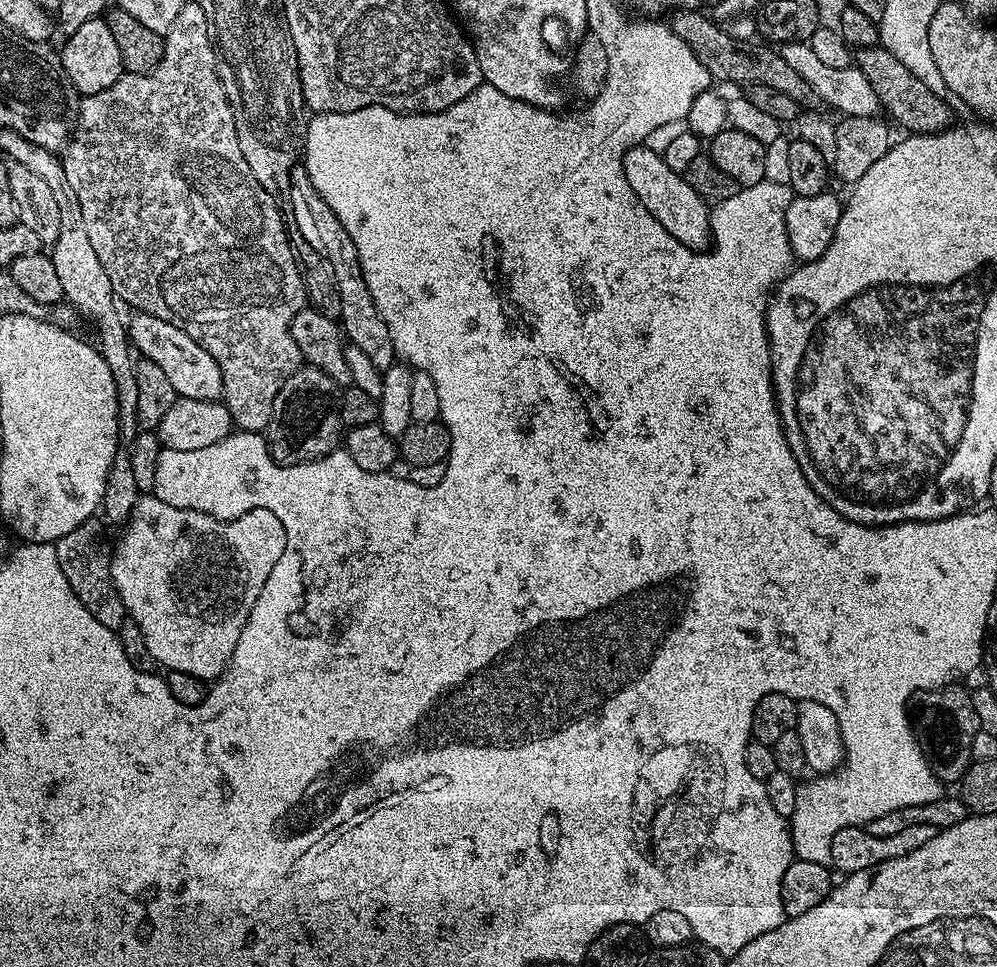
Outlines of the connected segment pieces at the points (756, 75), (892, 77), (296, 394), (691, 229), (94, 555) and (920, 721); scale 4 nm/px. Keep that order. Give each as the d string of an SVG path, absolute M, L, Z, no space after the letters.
M700 10L677 11L673 15L676 17L670 20L670 27L674 34L678 34L678 38L682 38L682 42L686 42L686 46L690 46L690 50L694 50L698 62L706 66L713 81L725 80L728 84L744 84L743 86L771 86L773 90L779 90L781 94L794 98L794 102L804 110L815 109L821 103L818 94L814 94L810 82L806 82L806 78L802 78L798 70L793 70L787 65L779 51L771 52L768 48L759 48L756 44L735 40L730 33L723 32L714 21L707 20L702 13Z
M879 44L855 49L854 67L866 74L866 82L870 82L874 94L878 94L881 109L885 113L888 111L905 128L905 133L921 136L953 127L952 108L947 104L949 101L934 94L934 90L930 90L923 82L918 82L918 78L914 78L914 74L910 74L910 70L906 70L906 66L902 66L894 54L890 54L890 50Z
M302 366L278 390L272 417L266 429L268 453L277 464L291 466L320 460L341 443L340 392L338 386L322 370Z
M632 146L622 156L622 175L626 182L630 182L630 190L633 196L662 222L662 230L670 234L670 238L678 238L682 246L686 246L695 252L705 251L710 244L710 208L700 195L686 182L681 173L670 170L666 166L663 155L652 148L640 148L644 146Z
M93 518L82 522L82 526L74 526L70 534L56 541L56 553L58 562L62 566L62 574L66 574L66 582L74 590L74 594L90 610L94 618L102 626L110 630L118 630L123 626L126 619L124 603L118 594L118 590L112 581L112 554L113 545L108 544L108 536L104 533L105 525L99 519Z
M953 682L942 688L925 690L919 693L910 708L910 723L916 733L916 741L928 759L930 770L948 786L959 782L968 765L973 763L970 742L974 742L974 734L981 732L978 714L974 714L972 693L967 687L960 686Z

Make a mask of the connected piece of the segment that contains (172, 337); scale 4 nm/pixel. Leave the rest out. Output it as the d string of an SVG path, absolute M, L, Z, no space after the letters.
M136 312L133 320L127 321L128 339L135 351L143 359L154 362L166 374L170 386L174 386L177 397L185 396L195 400L220 400L224 394L224 383L218 362L210 358L186 330L178 330L170 322L162 322L162 318L154 318L154 314Z

